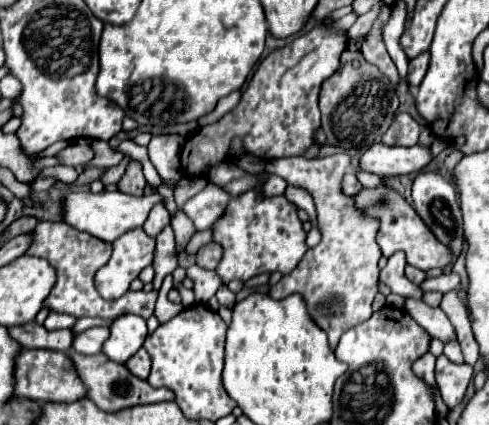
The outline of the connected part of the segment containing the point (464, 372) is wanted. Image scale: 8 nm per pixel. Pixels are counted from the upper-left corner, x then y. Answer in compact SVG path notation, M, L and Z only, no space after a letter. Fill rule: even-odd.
M445 354L437 358L435 380L441 390L441 398L449 408L455 408L457 404L463 402L471 376L473 376L473 368L469 364L455 364Z

